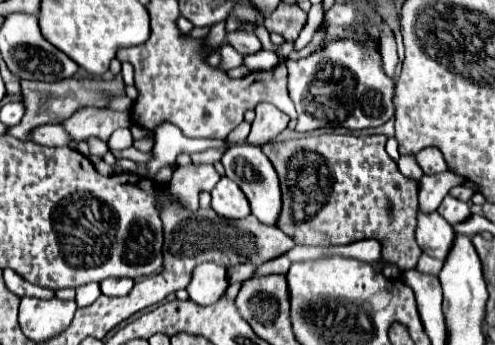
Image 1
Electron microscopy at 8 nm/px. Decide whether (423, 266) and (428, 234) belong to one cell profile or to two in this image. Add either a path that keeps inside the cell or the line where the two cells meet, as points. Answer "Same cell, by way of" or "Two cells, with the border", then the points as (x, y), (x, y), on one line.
Two cells, with the border (423, 253), (427, 254), (428, 256), (431, 256), (432, 258), (437, 258), (438, 260), (441, 260), (443, 263)

